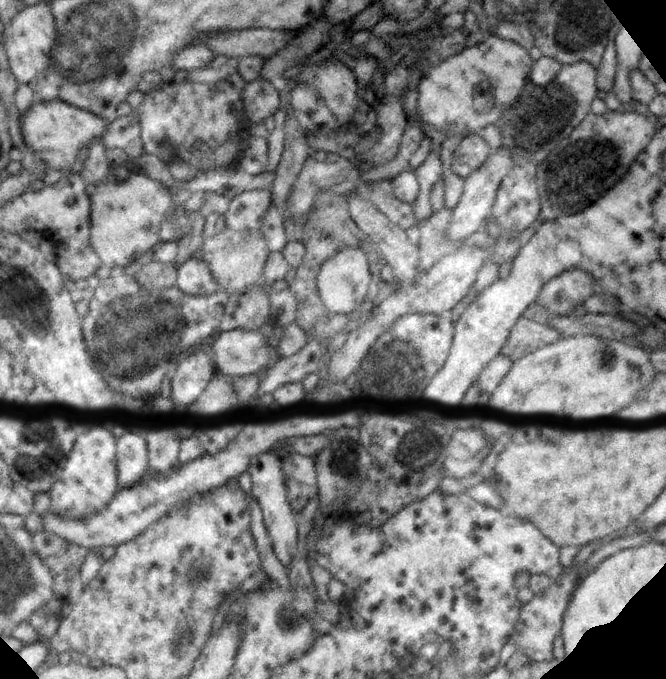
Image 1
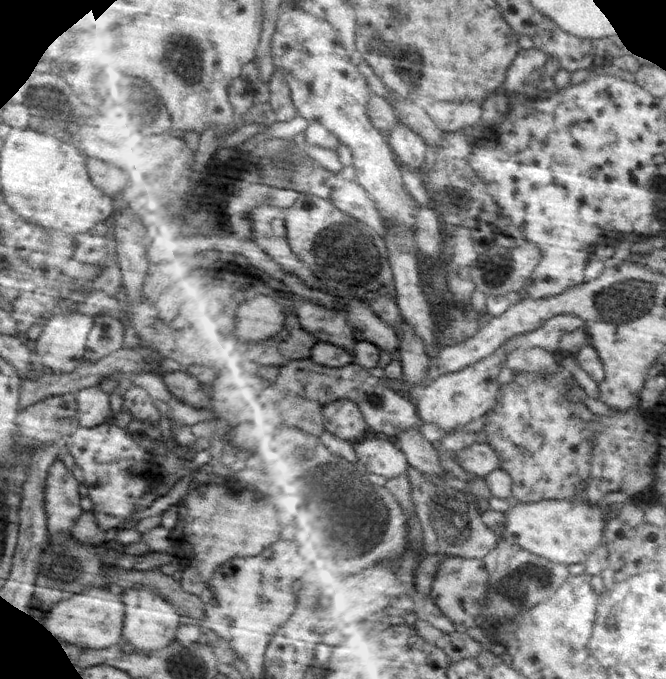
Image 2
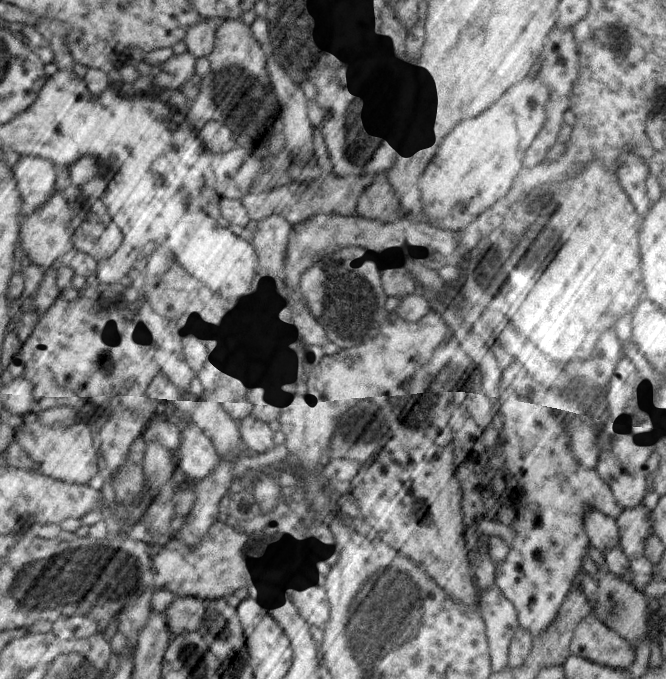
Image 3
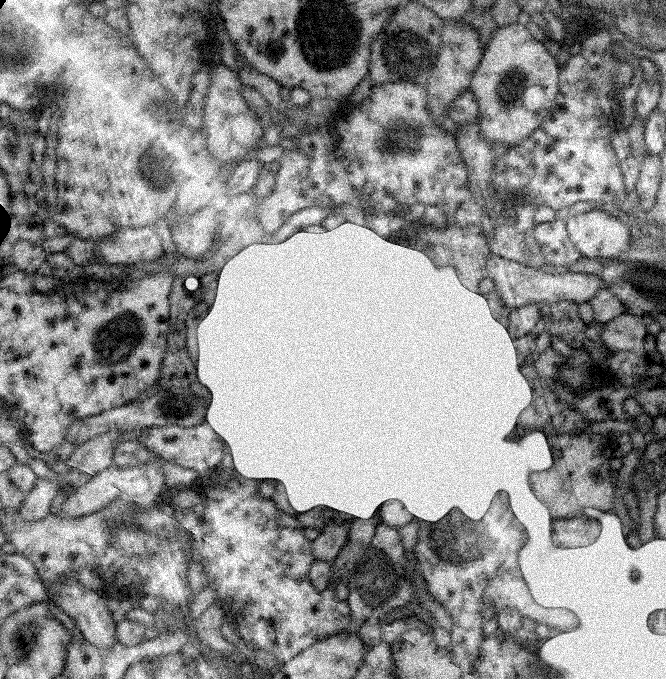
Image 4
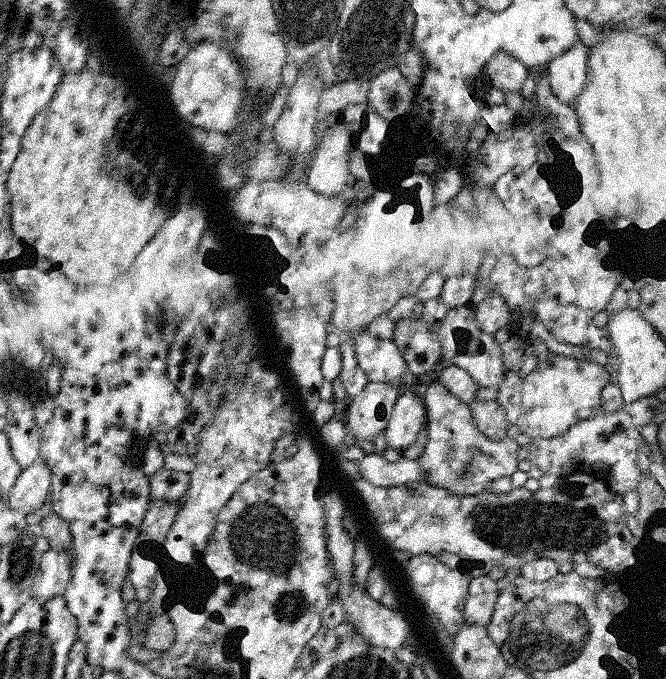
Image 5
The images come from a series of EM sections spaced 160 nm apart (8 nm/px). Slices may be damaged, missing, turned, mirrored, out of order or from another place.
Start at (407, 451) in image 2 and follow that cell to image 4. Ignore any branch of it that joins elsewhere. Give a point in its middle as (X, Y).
(362, 532)

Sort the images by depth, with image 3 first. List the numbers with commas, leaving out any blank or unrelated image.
3, 5, 1, 2, 4

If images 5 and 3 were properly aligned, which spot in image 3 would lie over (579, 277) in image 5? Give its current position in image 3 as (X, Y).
(52, 370)

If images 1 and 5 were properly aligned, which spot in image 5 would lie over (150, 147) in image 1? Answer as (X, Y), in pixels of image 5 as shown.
(590, 304)

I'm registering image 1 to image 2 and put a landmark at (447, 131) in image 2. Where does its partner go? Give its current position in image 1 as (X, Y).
(494, 456)

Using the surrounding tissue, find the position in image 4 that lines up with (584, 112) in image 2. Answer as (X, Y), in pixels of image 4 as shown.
(39, 321)

